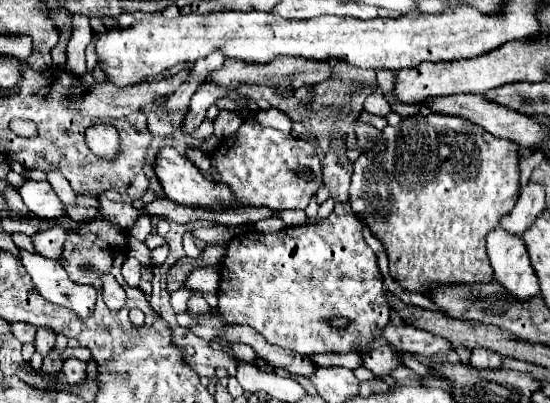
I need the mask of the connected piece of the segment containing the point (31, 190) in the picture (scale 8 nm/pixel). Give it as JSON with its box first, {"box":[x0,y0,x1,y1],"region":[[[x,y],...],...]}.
{"box":[19,180,67,218],"region":[[[27,180],[19,188],[19,194],[21,194],[25,206],[41,218],[65,218],[67,216],[63,202],[59,200],[59,196],[55,194],[55,190],[51,188],[49,182]]]}

